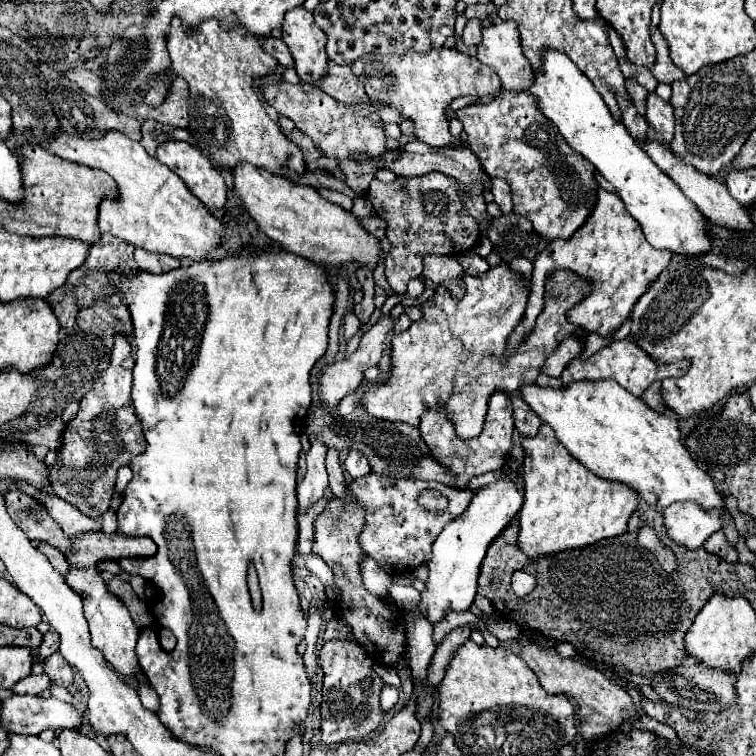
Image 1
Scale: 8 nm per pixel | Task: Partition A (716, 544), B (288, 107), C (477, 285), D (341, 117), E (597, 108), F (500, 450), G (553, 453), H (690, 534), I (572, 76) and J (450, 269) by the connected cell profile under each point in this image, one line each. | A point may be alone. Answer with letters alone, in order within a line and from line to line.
A
B D
C
E I
F
G
H
J

